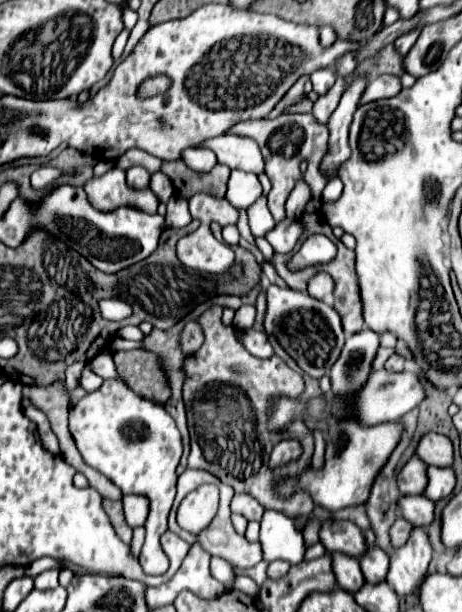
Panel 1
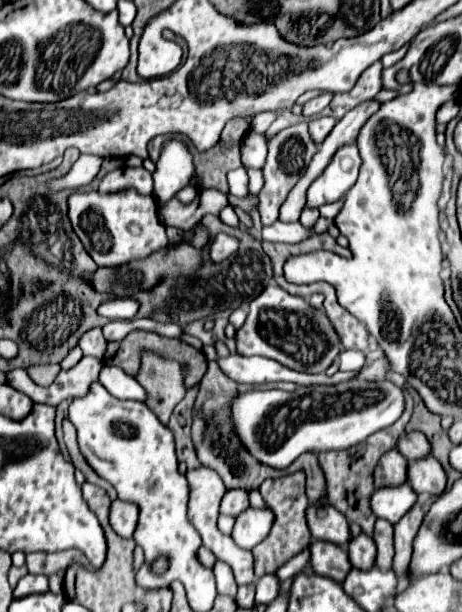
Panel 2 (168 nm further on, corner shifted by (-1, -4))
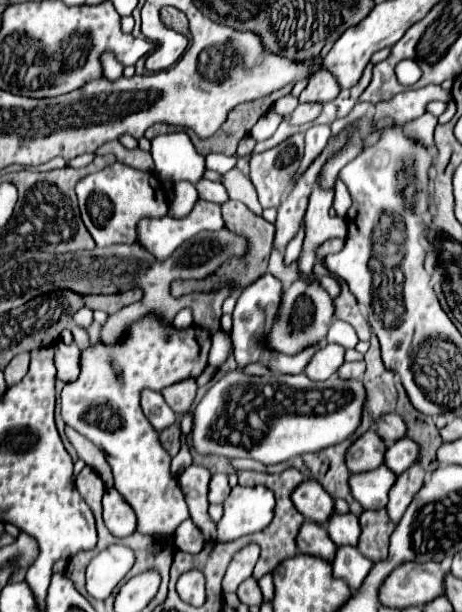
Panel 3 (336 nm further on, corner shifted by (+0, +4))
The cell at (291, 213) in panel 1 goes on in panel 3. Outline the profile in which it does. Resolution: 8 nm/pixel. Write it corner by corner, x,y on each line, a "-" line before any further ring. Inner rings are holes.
347,128
345,132
341,132
337,138
331,138
329,140
325,152
309,166
309,170
299,178
299,182
295,182
295,188
291,190
291,194
281,202
279,214
277,214
277,222
275,222
275,226
277,226
275,248
277,250
285,250
287,244
299,232
301,222
303,222
303,216
305,216
305,210
307,210
309,194
313,190
313,184
317,182
317,176
321,172
321,166
325,164
325,160
329,158
329,154
337,152
341,148
341,144
345,144
345,140
349,136
349,130
351,128

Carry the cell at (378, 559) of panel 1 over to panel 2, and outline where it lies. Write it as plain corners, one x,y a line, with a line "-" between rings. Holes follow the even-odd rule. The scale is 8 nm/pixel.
360,534
356,538
350,540
348,544
348,556
354,568
358,570
370,570
374,568
374,556
376,556
376,548
374,548
374,540
366,534

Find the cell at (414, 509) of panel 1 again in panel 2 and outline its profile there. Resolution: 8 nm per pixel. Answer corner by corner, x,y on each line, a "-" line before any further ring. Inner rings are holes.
410,484
392,486
392,488
380,488
372,494
372,510
378,518
388,520
390,524
396,524
410,508
416,504
418,496
412,492

